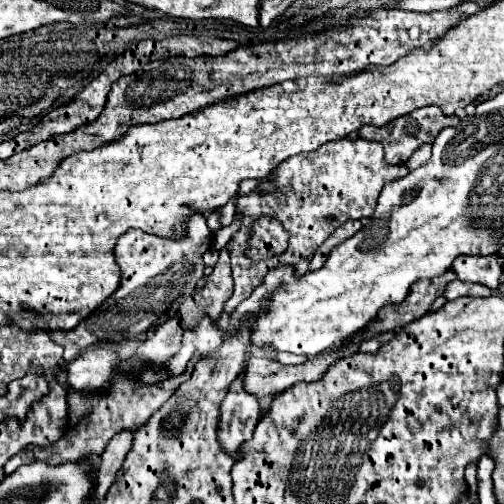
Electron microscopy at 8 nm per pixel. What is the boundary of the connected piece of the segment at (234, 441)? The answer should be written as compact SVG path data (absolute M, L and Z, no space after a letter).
M243 371L239 377L229 385L227 397L219 409L219 427L217 439L227 455L239 459L239 449L245 441L253 437L255 425L261 419L259 399L245 391L243 387Z

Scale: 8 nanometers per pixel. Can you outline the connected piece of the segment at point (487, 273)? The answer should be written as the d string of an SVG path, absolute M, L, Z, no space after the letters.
M459 255L451 267L461 281L473 281L497 289L501 281L501 263L497 255L487 257L473 257L473 255Z

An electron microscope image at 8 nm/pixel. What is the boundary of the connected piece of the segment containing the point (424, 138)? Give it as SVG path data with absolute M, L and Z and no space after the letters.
M431 105L431 107L425 107L425 109L415 109L409 115L397 117L395 121L387 123L385 127L369 127L369 125L365 125L365 127L359 129L359 137L383 143L383 147L385 147L385 163L389 163L389 165L403 165L413 155L413 151L417 151L421 145L433 143L433 139L437 137L437 133L441 129L455 127L457 123L459 123L459 119L455 115L447 117L439 107Z

